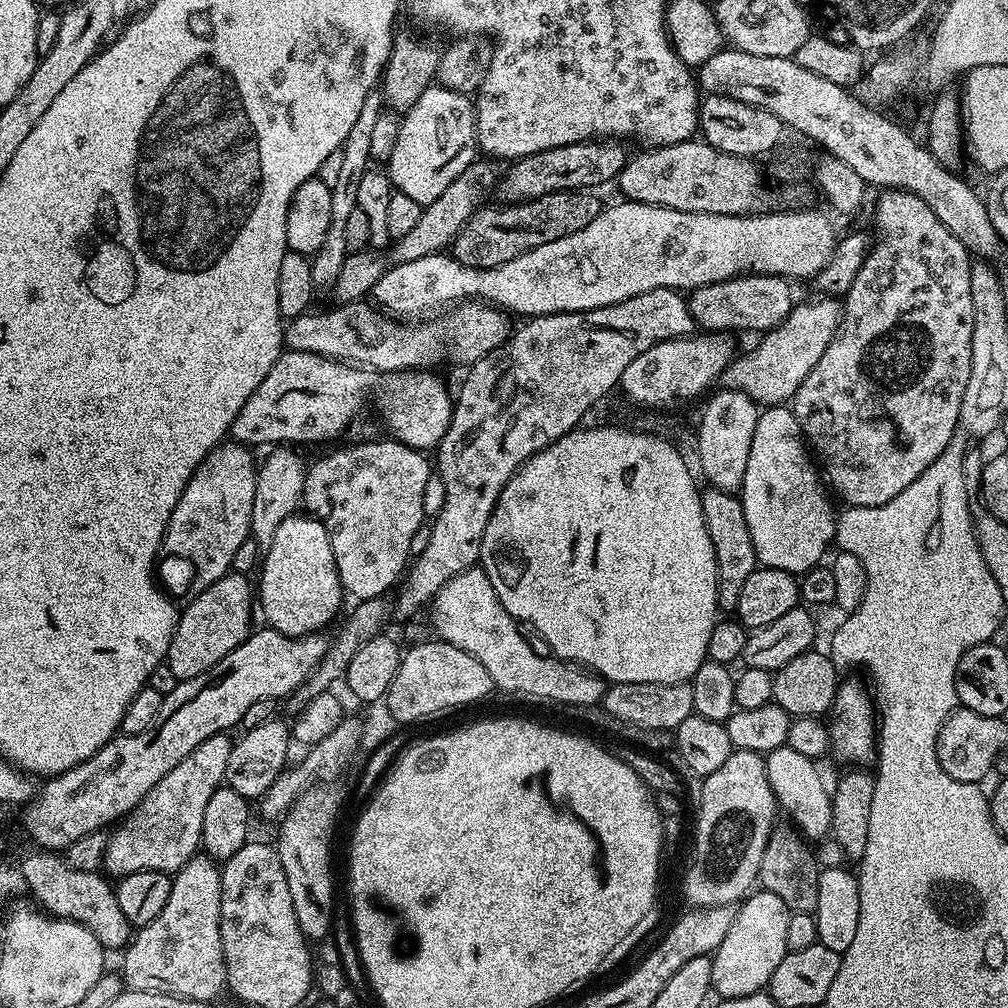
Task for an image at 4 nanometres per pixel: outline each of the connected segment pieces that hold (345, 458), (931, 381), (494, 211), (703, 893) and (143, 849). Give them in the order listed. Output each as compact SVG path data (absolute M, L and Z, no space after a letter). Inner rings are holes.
M391 438L383 439L352 444L349 448L336 448L318 457L313 464L311 461L304 473L303 507L326 530L334 550L340 584L356 602L375 601L375 596L382 595L401 579L412 556L411 538L426 520L422 510L422 490L426 488L426 478L430 475L429 457L427 460L421 449L411 448Z
M895 186L880 193L876 200L876 240L874 236L850 290L843 297L840 325L830 346L826 346L826 354L818 358L818 366L806 374L802 386L798 386L796 395L790 401L790 407L800 423L800 431L806 437L807 447L814 453L830 488L832 483L831 491L836 491L845 500L843 503L853 508L877 508L898 498L898 494L902 494L902 490L914 483L946 450L958 422L963 394L971 374L975 310L970 290L973 261L966 246L942 224L938 214L934 214L934 210L922 202L920 196Z
M584 190L555 192L522 204L481 207L459 228L450 244L450 255L467 268L498 268L556 237L566 238L566 234L582 230L602 211L602 204L592 196Z
M733 750L730 758L726 758L726 762L722 762L714 774L703 777L701 784L704 785L700 788L700 813L696 816L696 853L684 876L684 896L689 900L689 905L709 908L735 901L735 896L743 897L753 887L751 884L757 883L763 851L777 823L778 805L772 792L772 781L768 778L765 757L758 752Z
M227 735L212 736L198 746L138 806L111 829L112 837L103 845L102 868L109 877L123 878L135 872L174 874L201 847L202 818L210 794L225 783L226 762L230 762L233 743ZM105 869L105 870L104 870ZM108 872L109 873L108 873ZM112 875L112 876L111 876Z

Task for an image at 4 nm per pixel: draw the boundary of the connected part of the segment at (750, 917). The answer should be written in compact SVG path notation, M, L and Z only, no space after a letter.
M765 890L756 891L743 901L743 907L736 908L734 926L730 926L726 938L722 938L722 946L718 946L711 955L712 992L725 1000L737 1000L765 991L774 970L778 970L778 962L782 962L788 953L786 922L790 911L786 903L775 894Z

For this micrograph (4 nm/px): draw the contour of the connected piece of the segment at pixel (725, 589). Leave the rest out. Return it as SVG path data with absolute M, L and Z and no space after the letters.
M709 487L700 501L706 518L706 530L710 530L710 542L716 555L716 603L721 613L732 614L738 606L738 598L742 598L746 578L750 578L752 571L758 567L750 526L746 526L746 514L739 495Z

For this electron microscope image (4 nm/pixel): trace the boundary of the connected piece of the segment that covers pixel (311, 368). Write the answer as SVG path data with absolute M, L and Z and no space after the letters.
M281 351L274 366L270 366L270 374L262 378L262 386L258 386L258 390L254 390L250 398L246 398L246 404L242 406L238 418L232 424L231 435L237 441L250 446L296 442L292 440L332 440L335 436L342 435L360 412L359 371L361 372L361 369L351 363L331 356L320 356L317 352Z

